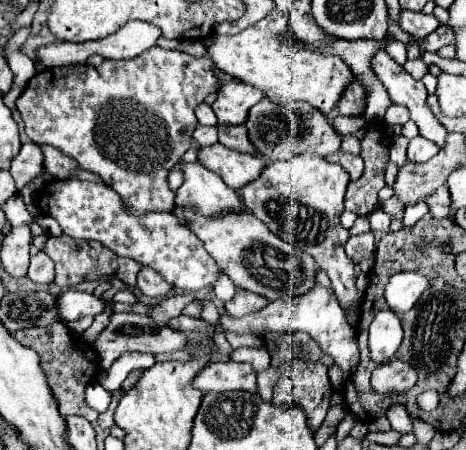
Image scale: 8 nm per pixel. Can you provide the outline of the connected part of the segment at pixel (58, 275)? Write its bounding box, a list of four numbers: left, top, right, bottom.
[45,238,143,288]

